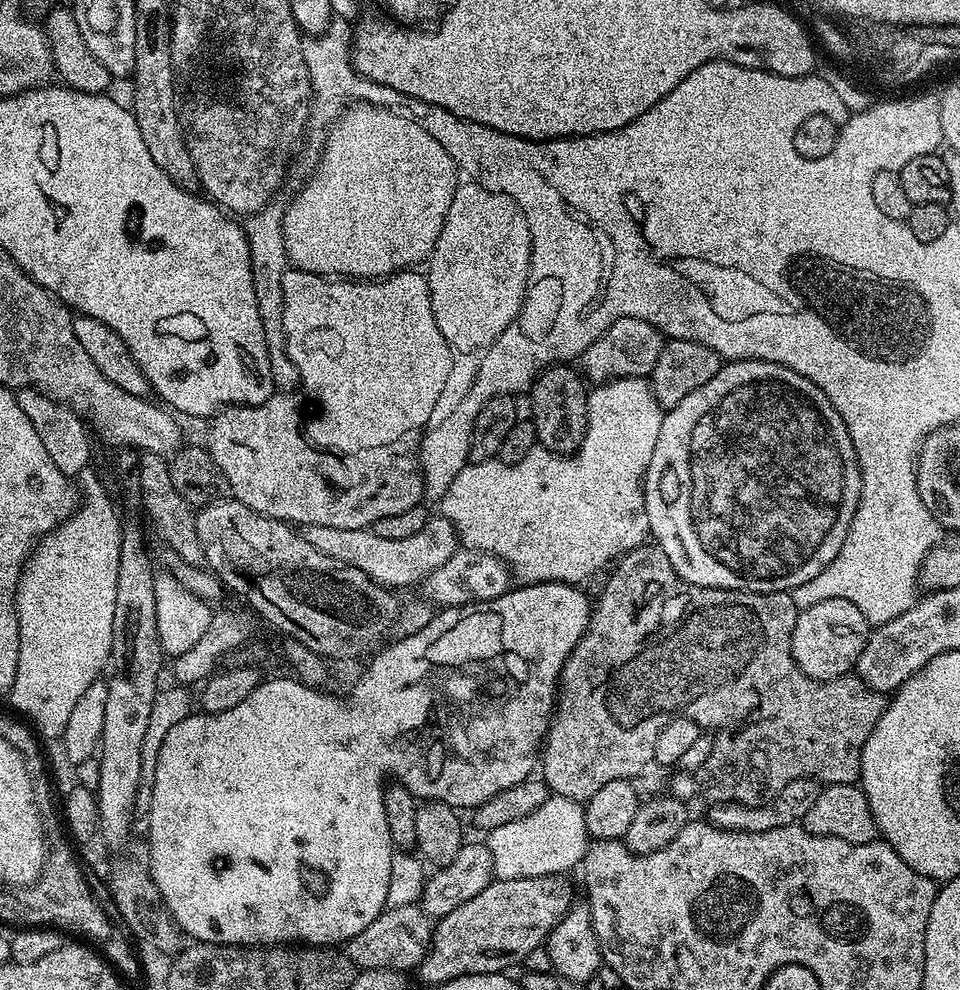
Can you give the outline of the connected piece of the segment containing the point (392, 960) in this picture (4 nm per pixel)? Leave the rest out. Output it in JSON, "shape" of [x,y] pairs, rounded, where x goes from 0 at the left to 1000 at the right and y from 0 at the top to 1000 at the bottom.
{"shape":[[[433,913],[415,915],[414,917],[401,916],[377,943],[361,951],[360,965],[372,979],[398,980],[409,978],[413,982],[421,982],[425,978],[432,979],[446,963],[446,955],[450,953],[452,940],[451,930],[444,924],[441,917]]]}

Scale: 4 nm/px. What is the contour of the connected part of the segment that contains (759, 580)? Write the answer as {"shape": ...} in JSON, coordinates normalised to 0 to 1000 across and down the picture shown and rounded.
{"shape":[[[765,364],[755,367],[748,378],[735,386],[735,390],[727,390],[723,398],[715,398],[710,406],[695,413],[690,422],[690,434],[685,434],[685,446],[677,463],[677,471],[671,480],[675,536],[681,549],[693,558],[701,576],[723,592],[759,594],[761,597],[821,598],[835,592],[835,588],[844,588],[853,578],[860,576],[860,572],[869,568],[873,556],[877,556],[877,547],[881,547],[897,495],[896,472],[892,466],[890,446],[885,446],[881,426],[877,426],[873,414],[869,414],[865,402],[860,402],[860,398],[856,398],[856,394],[852,394],[844,382],[797,364]]]}

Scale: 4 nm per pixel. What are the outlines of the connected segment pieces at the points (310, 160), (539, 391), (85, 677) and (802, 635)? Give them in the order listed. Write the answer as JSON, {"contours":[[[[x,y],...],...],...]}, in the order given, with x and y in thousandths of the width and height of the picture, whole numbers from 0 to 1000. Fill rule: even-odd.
{"contours":[[[[350,18],[336,33],[322,39],[317,45],[317,58],[319,59],[319,71],[323,75],[325,84],[324,109],[321,114],[321,132],[307,155],[302,167],[303,181],[316,184],[329,173],[333,165],[333,158],[338,154],[338,145],[342,142],[342,134],[346,132],[347,125],[354,120],[360,106],[374,99],[384,105],[411,107],[421,111],[426,108],[425,98],[401,89],[399,85],[390,85],[380,81],[371,74],[371,68],[367,66],[367,49],[369,36],[357,19]],[[371,97],[371,98],[370,98]],[[363,101],[363,102],[361,102]]],[[[588,366],[572,368],[558,381],[548,400],[548,403],[554,407],[552,423],[558,430],[559,445],[573,456],[584,459],[599,457],[608,444],[608,436],[613,432],[614,393],[605,377],[597,372]]],[[[89,475],[81,482],[81,493],[85,500],[81,505],[81,512],[71,524],[64,527],[61,531],[54,537],[50,537],[47,541],[42,542],[36,554],[33,555],[32,562],[25,570],[25,575],[21,577],[21,587],[17,593],[17,619],[19,620],[19,632],[21,633],[21,647],[19,648],[19,681],[15,681],[15,693],[10,700],[13,711],[18,715],[16,718],[43,744],[47,743],[50,747],[61,748],[69,737],[69,729],[73,729],[73,720],[77,718],[77,713],[81,710],[81,705],[85,705],[85,701],[90,701],[90,697],[99,687],[105,686],[106,680],[109,678],[110,672],[114,670],[116,661],[116,642],[119,640],[119,610],[120,610],[120,592],[123,587],[124,572],[124,549],[127,534],[127,526],[121,518],[121,513],[117,510],[115,502],[108,498],[108,493],[104,490],[102,482],[96,478],[96,475]]],[[[865,604],[836,615],[830,621],[826,638],[826,665],[831,673],[849,687],[871,687],[891,676],[892,666],[898,661],[906,641],[906,631],[898,624],[898,616],[890,608]]]]}

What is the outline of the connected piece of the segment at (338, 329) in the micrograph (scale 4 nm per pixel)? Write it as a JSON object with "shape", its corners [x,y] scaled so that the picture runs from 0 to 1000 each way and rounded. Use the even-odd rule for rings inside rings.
{"shape":[[[301,270],[294,281],[294,297],[296,298],[294,323],[300,323],[304,315],[317,315],[317,323],[308,323],[308,327],[304,327],[304,331],[300,331],[296,338],[300,342],[302,362],[313,374],[316,395],[321,395],[321,400],[325,403],[326,416],[320,424],[324,427],[325,440],[328,440],[329,444],[345,452],[377,453],[380,449],[400,448],[400,445],[408,444],[409,441],[416,440],[417,436],[429,432],[430,429],[440,428],[439,424],[451,423],[456,401],[464,393],[465,384],[469,378],[471,355],[452,323],[452,313],[448,309],[448,289],[445,278],[441,274],[422,273],[411,275],[409,279],[397,281],[391,285],[372,285],[366,281],[343,281],[326,275],[313,275],[308,271]],[[321,319],[336,319],[336,322],[333,323],[333,327],[325,327]]]}

